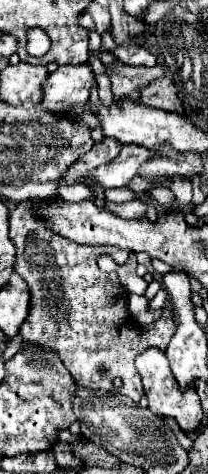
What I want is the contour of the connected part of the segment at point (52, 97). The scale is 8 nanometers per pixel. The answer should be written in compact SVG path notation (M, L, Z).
M89 63L61 65L47 77L47 87L43 87L45 95L41 103L43 107L53 111L69 109L73 105L85 105L95 83L95 73Z

